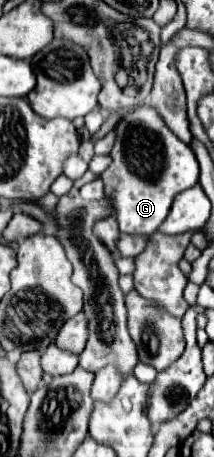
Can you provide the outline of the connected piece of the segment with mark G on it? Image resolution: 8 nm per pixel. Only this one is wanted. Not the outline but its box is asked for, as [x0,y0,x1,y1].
[102,108,198,234]

